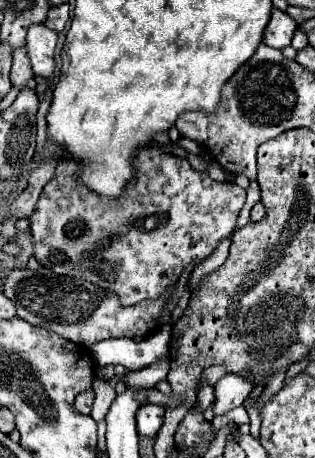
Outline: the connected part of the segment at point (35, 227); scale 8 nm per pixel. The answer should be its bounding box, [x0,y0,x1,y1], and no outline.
[30,146,246,306]

